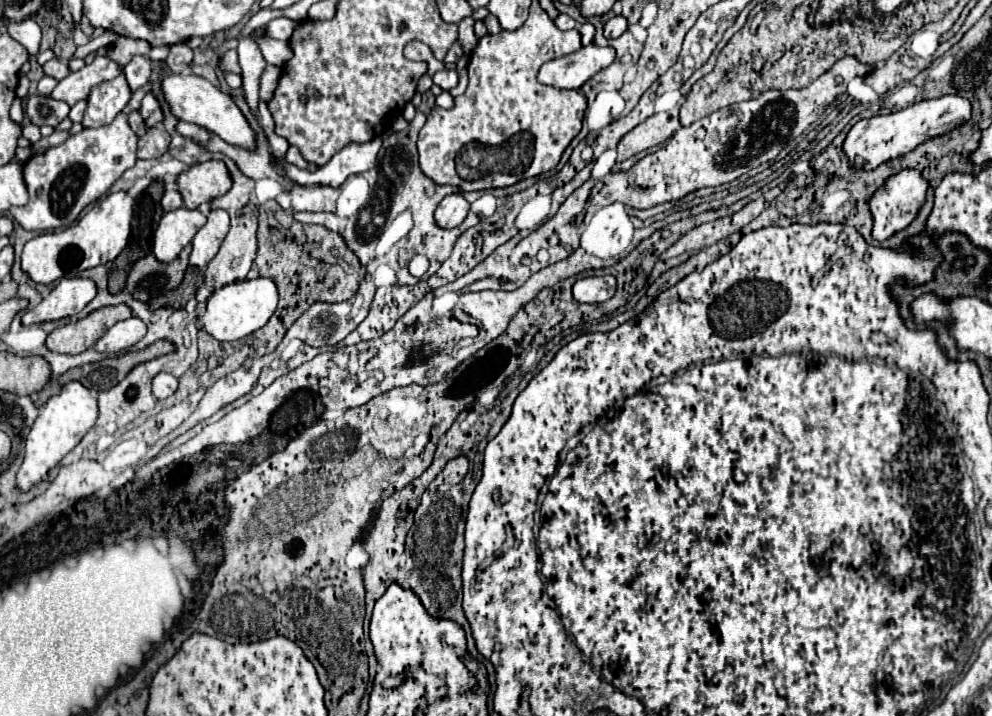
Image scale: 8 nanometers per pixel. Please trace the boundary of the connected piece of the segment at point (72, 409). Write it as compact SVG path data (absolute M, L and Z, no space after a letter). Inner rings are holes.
M68 382L60 394L52 396L42 408L40 416L36 418L28 438L26 438L26 454L24 462L16 474L16 486L22 492L32 490L36 484L42 482L42 478L54 468L82 438L84 434L94 426L98 418L98 402L92 396L88 388L84 388L80 382Z

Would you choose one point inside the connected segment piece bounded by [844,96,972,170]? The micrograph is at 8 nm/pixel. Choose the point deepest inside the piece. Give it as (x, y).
(872, 141)

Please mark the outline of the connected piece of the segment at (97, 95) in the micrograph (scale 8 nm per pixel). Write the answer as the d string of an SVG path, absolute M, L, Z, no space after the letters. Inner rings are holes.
M118 74L110 82L98 84L96 88L92 88L88 96L88 108L84 112L82 124L86 128L98 128L110 124L116 118L116 114L124 110L130 98L132 90L128 88L124 74Z

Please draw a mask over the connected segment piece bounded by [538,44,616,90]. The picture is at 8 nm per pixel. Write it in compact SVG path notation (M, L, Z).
M588 44L572 54L542 64L538 72L538 80L554 88L578 90L596 72L610 66L614 58L616 58L616 50L612 46L600 48L596 44Z

